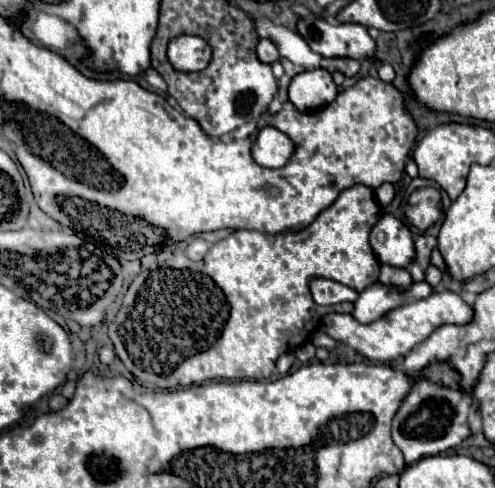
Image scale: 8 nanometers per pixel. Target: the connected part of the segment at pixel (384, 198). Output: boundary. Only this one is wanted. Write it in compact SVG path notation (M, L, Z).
M383 183L377 191L375 191L375 197L377 197L377 201L385 207L385 205L389 205L391 203L391 199L393 199L393 185L391 183Z

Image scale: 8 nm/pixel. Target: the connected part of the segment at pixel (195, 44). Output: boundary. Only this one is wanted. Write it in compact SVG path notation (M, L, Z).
M180 35L169 42L167 57L177 71L203 71L211 61L211 47L201 37Z

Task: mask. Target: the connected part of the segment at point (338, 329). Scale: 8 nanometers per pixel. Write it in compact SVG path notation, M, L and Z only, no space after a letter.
M435 291L427 299L409 301L369 325L361 325L359 321L353 319L353 315L341 315L341 313L327 315L323 319L323 331L325 333L329 331L327 335L331 335L333 339L341 341L347 347L353 347L367 359L385 363L385 361L393 361L397 357L405 357L415 345L425 341L437 327L447 325L447 323L465 325L465 323L473 321L473 315L475 315L473 307L467 305L461 299L461 295L457 295L455 291Z

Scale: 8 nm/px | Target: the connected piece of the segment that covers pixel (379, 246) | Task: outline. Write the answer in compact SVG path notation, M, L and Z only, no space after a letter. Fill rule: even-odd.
M383 215L369 235L369 245L383 265L405 269L415 259L415 243L407 225L393 215Z

